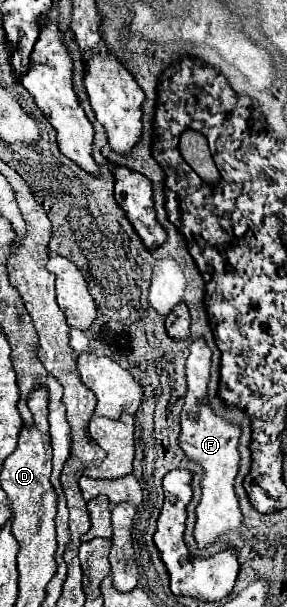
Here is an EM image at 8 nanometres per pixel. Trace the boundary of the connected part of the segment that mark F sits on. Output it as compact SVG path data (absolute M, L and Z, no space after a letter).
M199 338L189 346L189 358L185 364L185 374L187 374L187 394L185 394L185 404L181 410L181 436L179 436L179 446L185 452L185 456L199 464L203 468L203 478L201 478L201 500L199 506L195 508L197 520L195 520L195 540L197 548L205 550L213 546L223 534L229 532L239 532L243 526L243 516L239 510L239 502L233 490L233 480L239 470L239 452L237 452L237 442L239 442L239 426L233 426L231 422L225 422L223 418L215 416L211 408L207 406L207 382L209 382L209 366L211 366L211 350L207 348L205 340Z

